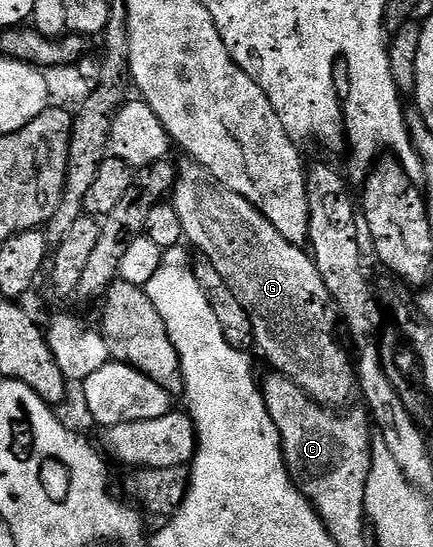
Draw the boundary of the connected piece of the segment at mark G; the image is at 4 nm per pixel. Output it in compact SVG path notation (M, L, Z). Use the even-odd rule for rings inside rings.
M185 161L177 167L177 177L173 184L171 192L171 202L175 213L179 213L179 225L183 225L183 236L189 239L188 246L190 248L198 247L202 251L204 258L211 265L215 265L215 269L219 273L219 277L223 277L223 281L227 281L227 285L231 289L231 293L235 293L235 297L239 301L239 305L243 305L243 309L247 309L247 313L251 317L251 325L253 326L253 341L256 350L261 350L265 354L265 359L270 363L272 370L279 375L286 375L295 385L299 385L299 389L303 389L309 394L314 401L321 404L322 407L330 409L341 409L345 402L357 391L357 373L354 364L351 362L351 355L348 350L337 344L337 327L339 331L339 323L335 318L334 308L331 306L331 300L327 293L327 285L323 285L323 277L319 277L319 269L313 263L312 254L304 246L287 241L287 237L283 237L279 233L279 229L275 229L275 225L271 225L271 221L267 221L267 217L263 217L263 213L259 213L259 209L255 209L243 197L239 197L239 193L231 193L231 189L227 189L217 180L212 173L203 165L192 161Z

